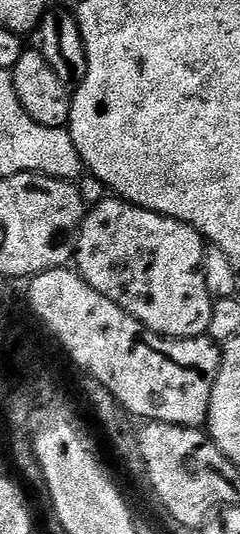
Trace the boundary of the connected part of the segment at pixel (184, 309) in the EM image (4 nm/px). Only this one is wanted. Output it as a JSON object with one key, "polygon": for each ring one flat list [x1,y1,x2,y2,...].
{"polygon":[[110,195,82,221,76,269,100,295,112,299,153,333,201,337,209,334,214,306,201,271,203,248,204,238,194,226]]}

